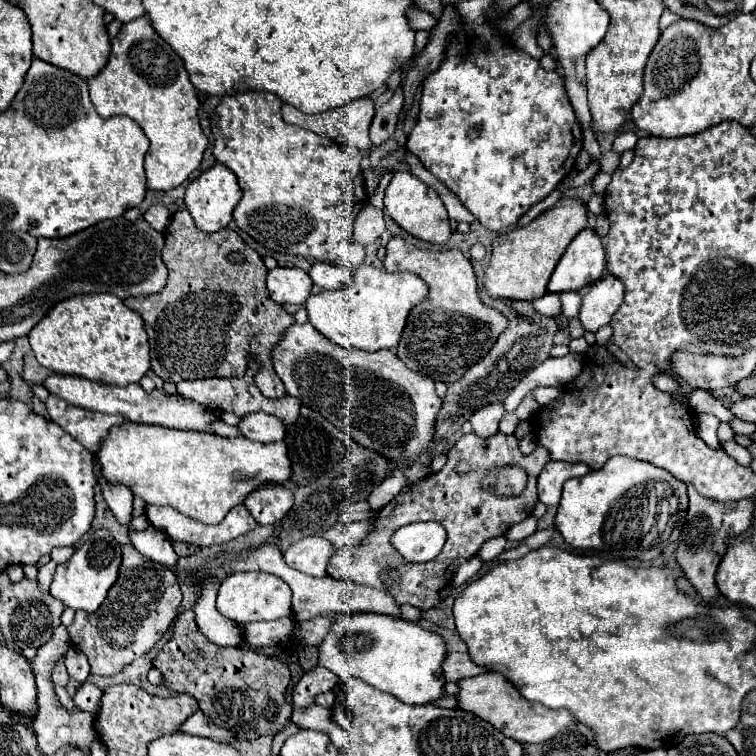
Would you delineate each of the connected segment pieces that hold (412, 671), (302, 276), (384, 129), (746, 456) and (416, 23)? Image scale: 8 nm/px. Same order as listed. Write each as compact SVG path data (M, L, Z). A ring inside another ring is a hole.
M344 614L332 616L328 636L318 644L318 664L346 682L360 678L362 682L394 694L406 704L428 704L444 694L442 660L446 658L444 640L420 628L418 624L384 614Z
M274 268L268 272L268 292L278 304L298 304L302 306L310 296L312 280L300 268Z
M398 86L394 96L392 96L392 100L376 110L376 116L372 120L374 146L384 142L390 136L390 132L394 132L396 122L398 122L398 112L402 108L402 102L404 102L404 94L402 94L402 86Z
M728 440L727 442L722 442L721 447L724 448L724 452L728 452L728 454L730 454L734 460L738 460L740 464L750 466L752 456L750 456L750 452L748 452L744 446L736 444L734 440Z
M408 8L408 22L412 24L412 28L418 32L418 30L432 30L436 20L432 14L428 12L422 12L418 8Z

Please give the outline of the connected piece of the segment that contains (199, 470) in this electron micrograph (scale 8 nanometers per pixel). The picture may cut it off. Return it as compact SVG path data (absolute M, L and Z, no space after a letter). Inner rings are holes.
M124 422L110 430L102 448L98 450L98 462L102 464L102 472L110 482L120 482L132 488L134 496L144 498L148 504L172 506L184 516L198 520L202 524L218 524L224 520L230 508L242 504L250 492L264 484L288 484L292 476L292 464L288 458L288 448L284 442L254 442L244 436L224 438L208 432L192 432L192 430L172 430L166 426L152 424L136 424Z

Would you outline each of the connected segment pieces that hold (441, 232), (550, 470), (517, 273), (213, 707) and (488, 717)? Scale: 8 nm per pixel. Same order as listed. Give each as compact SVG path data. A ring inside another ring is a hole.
M394 172L392 180L386 188L384 206L386 206L386 212L392 216L392 220L400 228L404 228L406 232L410 232L412 236L416 236L420 240L426 240L432 244L444 244L452 236L450 220L448 220L442 200L430 186L420 182L412 172Z
M550 460L538 476L538 498L546 506L558 506L564 482L570 478L584 476L588 472L590 472L590 468L586 464L580 464L580 462Z
M562 198L558 200L550 210L542 212L536 220L532 220L528 226L512 228L492 240L492 256L490 264L484 272L484 290L492 298L508 298L508 300L536 300L536 296L544 296L546 284L550 280L550 272L554 272L558 260L562 258L564 250L568 248L570 240L586 228L586 206L580 200Z
M184 610L176 618L172 638L164 650L152 660L154 668L162 672L162 686L175 693L190 694L196 698L200 710L220 728L230 730L238 740L256 740L260 736L274 736L286 728L292 716L292 706L286 702L286 688L290 684L290 670L278 658L244 650L220 648L208 642L196 622L192 610ZM200 652L200 666L190 664L184 654Z
M484 672L482 676L472 676L468 680L458 680L458 708L480 716L482 720L490 722L496 730L504 732L504 736L520 742L520 744L540 744L546 742L560 732L568 730L576 722L576 718L568 710L552 710L542 704L526 700L514 684L510 684L502 674Z

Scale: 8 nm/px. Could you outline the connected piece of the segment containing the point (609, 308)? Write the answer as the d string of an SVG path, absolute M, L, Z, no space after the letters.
M608 274L598 280L590 294L584 294L580 308L580 322L586 332L598 332L598 328L606 326L618 306L624 300L624 284L620 278Z

